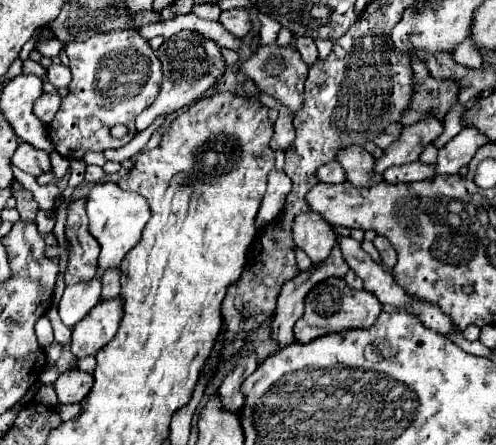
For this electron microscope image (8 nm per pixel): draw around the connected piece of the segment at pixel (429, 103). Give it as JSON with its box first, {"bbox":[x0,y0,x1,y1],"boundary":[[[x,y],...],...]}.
{"bbox":[400,58,458,126],"boundary":[[[412,58],[410,66],[414,72],[416,88],[412,94],[412,104],[408,106],[408,112],[404,112],[404,120],[400,120],[400,124],[408,126],[416,120],[422,120],[428,108],[436,108],[436,116],[444,118],[450,106],[458,102],[458,86],[452,80],[436,80],[428,76],[428,68],[418,58]]]}

